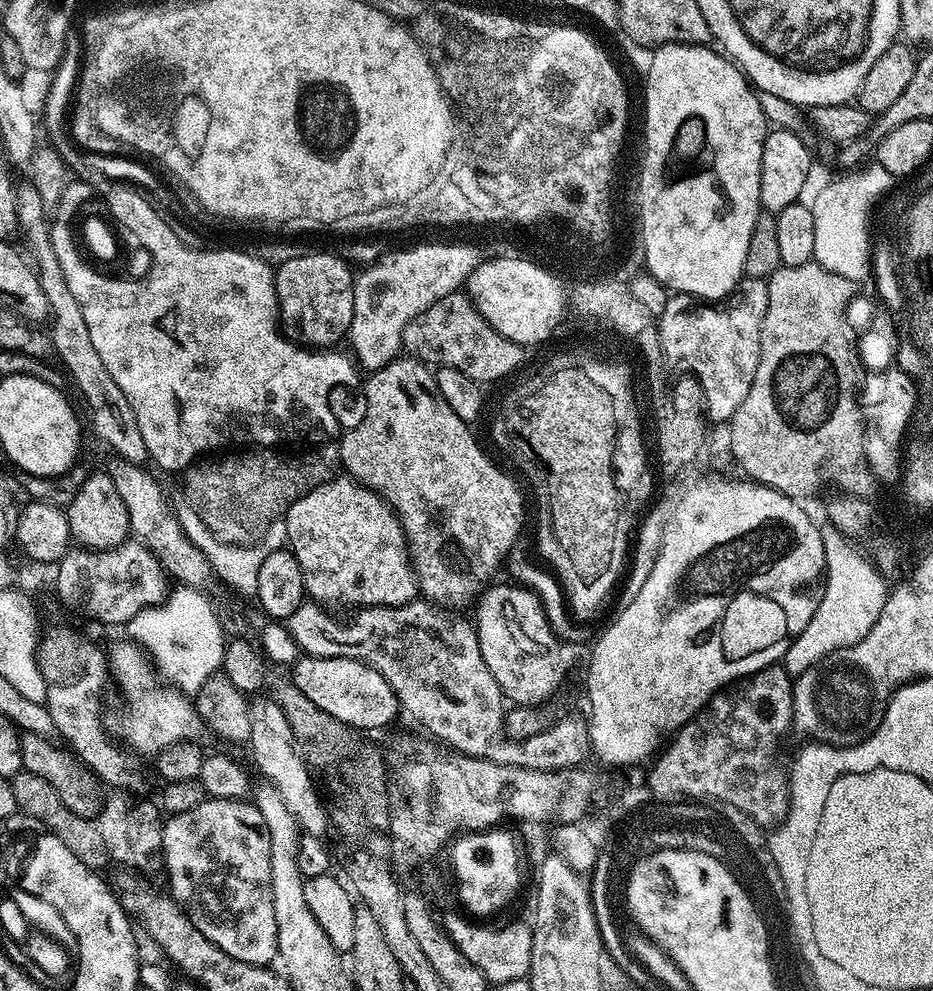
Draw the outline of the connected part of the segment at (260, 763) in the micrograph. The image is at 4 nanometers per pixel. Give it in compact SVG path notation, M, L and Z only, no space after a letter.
M270 698L264 700L253 699L250 703L250 734L246 741L247 747L252 747L252 760L256 768L265 776L267 783L278 790L284 805L291 805L290 814L297 825L307 835L323 837L329 831L322 817L322 806L317 802L312 789L308 789L301 750L295 736L291 732L290 724L282 710Z

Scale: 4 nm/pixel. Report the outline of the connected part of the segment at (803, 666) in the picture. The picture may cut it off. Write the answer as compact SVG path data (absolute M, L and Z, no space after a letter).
M834 530L825 531L823 538L826 575L822 580L818 610L814 610L814 618L810 618L806 630L802 630L802 634L798 634L796 641L788 647L782 661L792 674L815 669L815 664L823 656L831 657L841 649L857 644L874 626L884 605L885 596L880 591L881 579L869 571L868 564L862 562L857 549L846 545Z

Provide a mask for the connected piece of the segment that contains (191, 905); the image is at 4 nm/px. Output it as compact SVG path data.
M205 798L198 806L194 806L194 810L186 810L186 814L167 817L164 820L162 851L166 877L168 876L168 884L172 887L170 889L172 899L187 912L194 922L194 926L198 926L198 930L202 930L202 934L206 934L206 938L210 938L210 942L217 944L226 954L230 954L247 964L268 966L273 963L272 959L274 961L277 959L278 922L274 918L274 898L272 897L272 883L270 882L270 830L266 830L266 818L262 818L262 814L257 810L255 803L249 802L247 799L217 800Z

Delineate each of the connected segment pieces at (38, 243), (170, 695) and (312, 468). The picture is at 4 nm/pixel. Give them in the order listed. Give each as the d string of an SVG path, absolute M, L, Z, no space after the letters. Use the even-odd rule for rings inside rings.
M31 182L24 183L16 192L16 221L20 232L28 243L27 251L32 251L31 259L37 271L36 277L42 286L42 294L46 294L48 315L50 317L50 335L53 342L55 359L60 359L63 371L70 377L71 383L76 384L78 391L84 395L88 403L88 416L92 419L92 432L113 452L112 456L130 463L143 465L149 459L146 442L142 442L142 430L138 430L138 422L134 418L134 410L130 402L126 402L126 394L110 378L110 370L102 366L102 358L98 358L98 350L94 350L94 341L86 328L82 309L78 301L66 286L58 258L51 246L51 230L49 213L42 206L42 198Z
M131 647L116 648L110 652L111 679L124 691L124 696L128 699L128 708L132 711L132 729L128 732L128 738L133 744L131 747L140 754L155 754L160 749L170 746L170 742L199 741L202 725L200 716L196 713L195 703L171 687L159 688L152 678L153 671L141 649Z
M325 442L309 447L301 456L283 456L280 450L240 450L237 456L224 456L221 460L204 458L193 462L184 469L182 491L190 506L197 511L198 517L223 543L234 545L255 545L264 532L271 527L275 519L283 517L289 506L298 502L310 490L332 480L341 471L340 445L336 442Z

